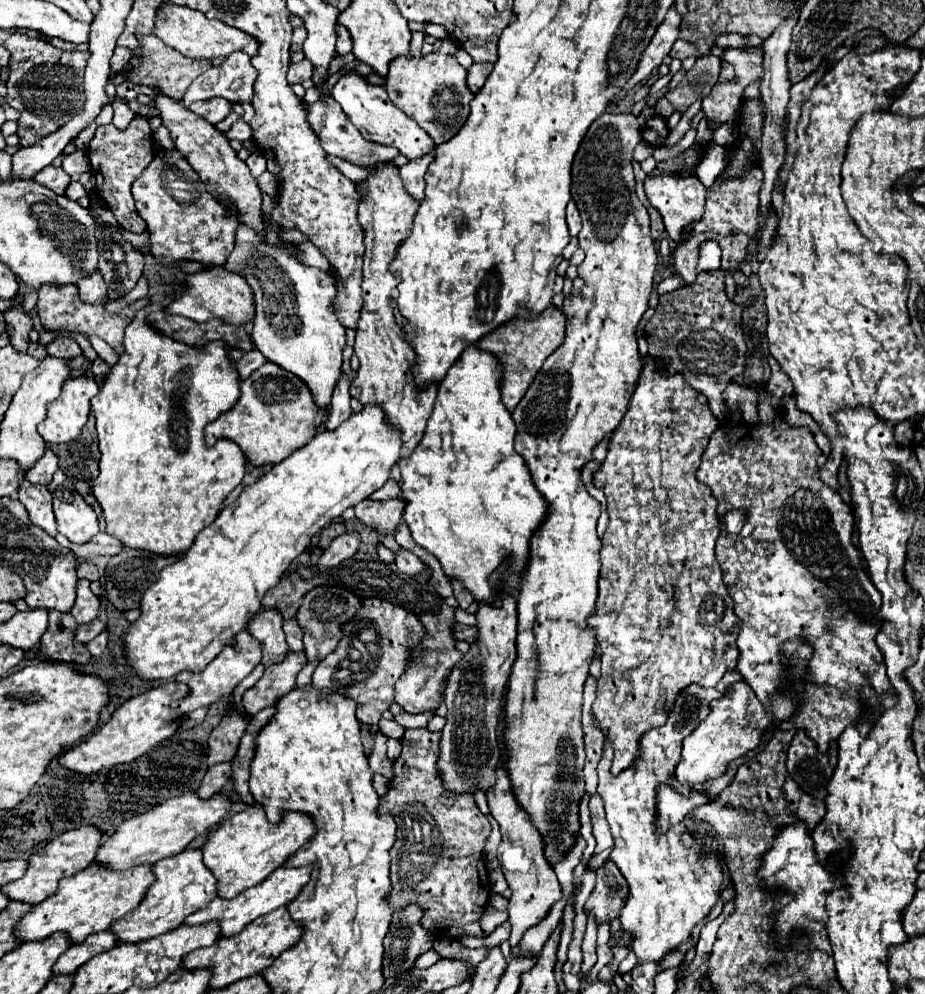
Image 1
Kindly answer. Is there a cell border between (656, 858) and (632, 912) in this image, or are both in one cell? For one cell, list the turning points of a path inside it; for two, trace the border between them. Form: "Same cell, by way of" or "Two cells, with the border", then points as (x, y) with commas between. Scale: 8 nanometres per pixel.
Same cell, by way of (647, 882)

